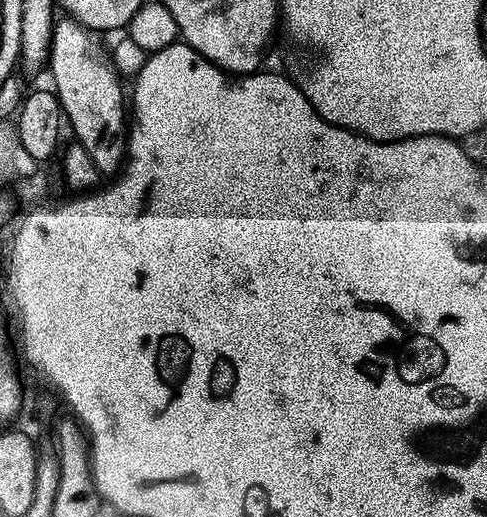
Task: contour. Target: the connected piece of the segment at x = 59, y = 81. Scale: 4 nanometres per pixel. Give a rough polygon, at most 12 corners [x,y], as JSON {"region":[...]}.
{"region":[[75,19],[49,68],[74,142],[100,176],[125,162],[121,76]]}

